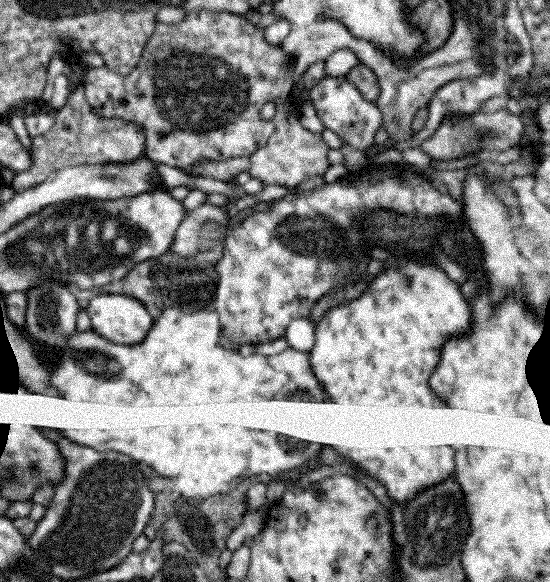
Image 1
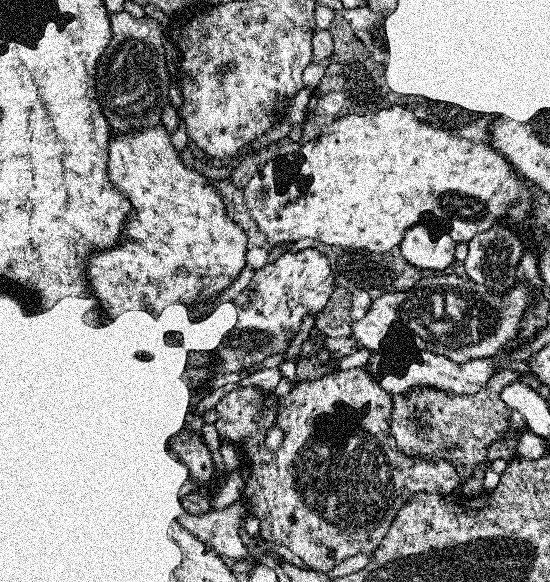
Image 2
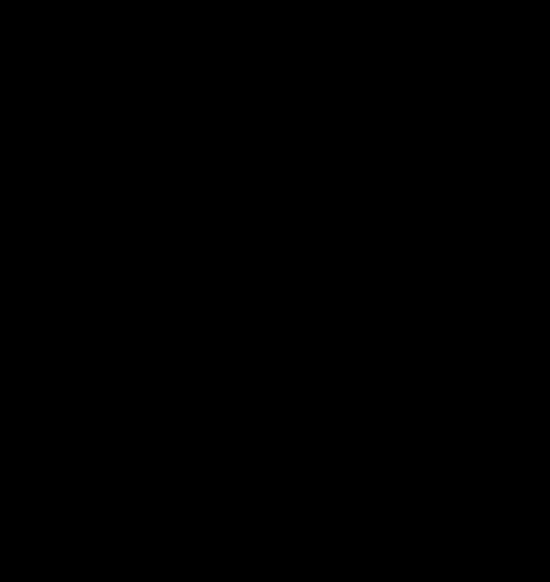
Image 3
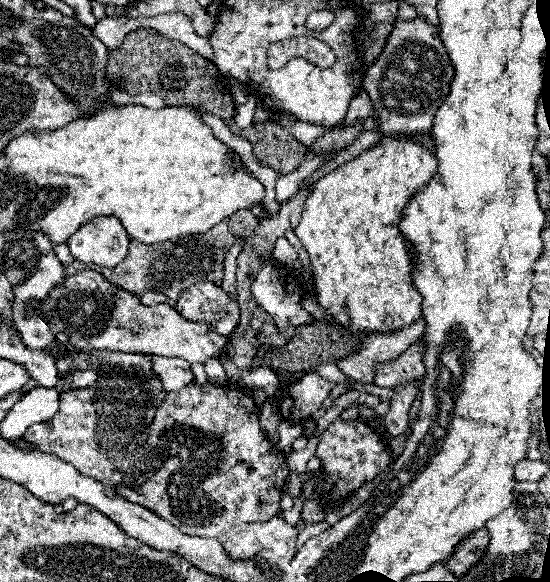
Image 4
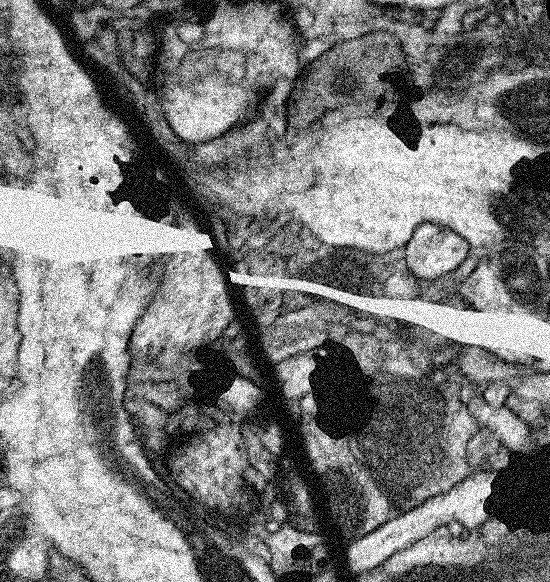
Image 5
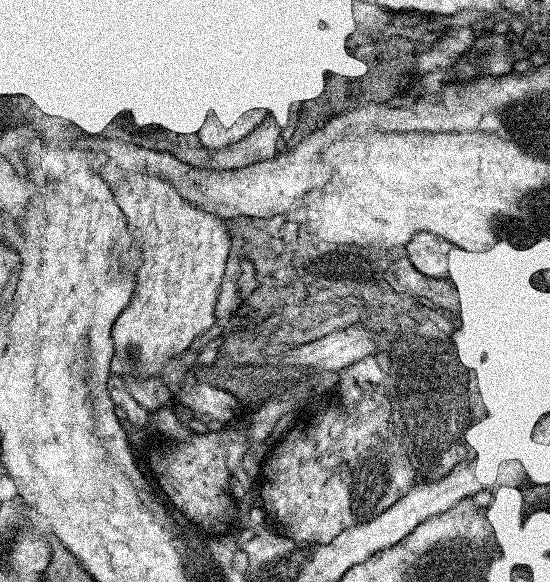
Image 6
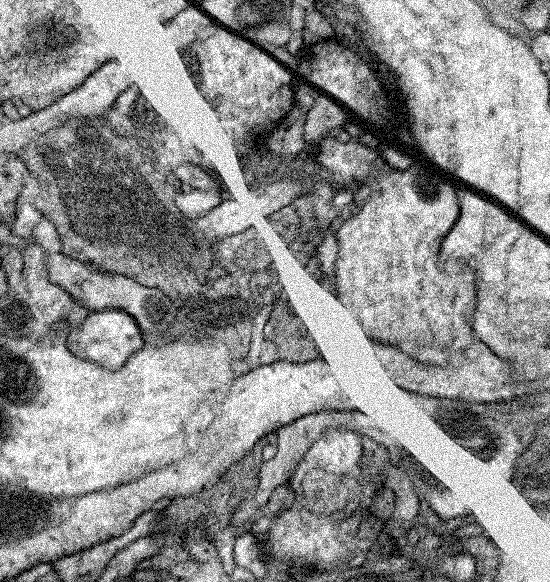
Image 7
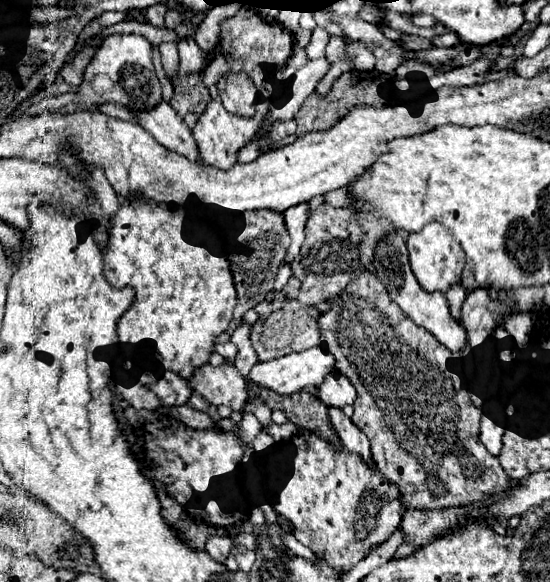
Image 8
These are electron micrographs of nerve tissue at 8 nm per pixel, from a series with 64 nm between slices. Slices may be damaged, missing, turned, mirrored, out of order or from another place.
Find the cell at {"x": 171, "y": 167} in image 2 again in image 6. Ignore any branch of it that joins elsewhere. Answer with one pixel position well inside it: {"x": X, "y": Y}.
{"x": 180, "y": 257}

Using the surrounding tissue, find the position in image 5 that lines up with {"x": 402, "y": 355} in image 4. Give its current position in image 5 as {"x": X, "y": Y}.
{"x": 147, "y": 378}

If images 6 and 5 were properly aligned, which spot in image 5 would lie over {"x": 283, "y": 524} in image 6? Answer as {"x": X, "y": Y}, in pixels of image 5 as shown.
{"x": 306, "y": 518}

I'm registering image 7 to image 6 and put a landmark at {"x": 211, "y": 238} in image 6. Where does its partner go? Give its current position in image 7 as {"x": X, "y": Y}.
{"x": 358, "y": 311}

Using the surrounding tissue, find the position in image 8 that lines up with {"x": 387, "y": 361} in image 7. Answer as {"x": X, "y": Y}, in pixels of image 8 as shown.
{"x": 192, "y": 186}

